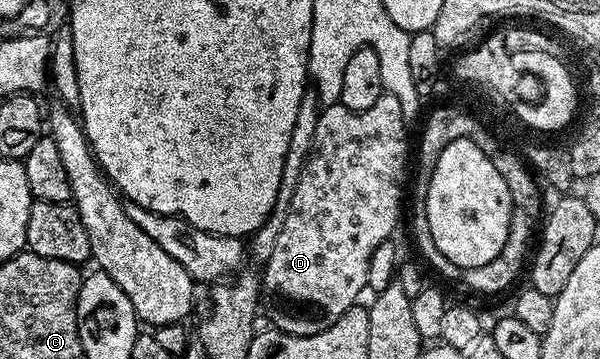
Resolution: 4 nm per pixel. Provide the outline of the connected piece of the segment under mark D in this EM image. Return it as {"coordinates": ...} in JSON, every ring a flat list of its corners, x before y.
{"coordinates":[[385,93,378,97,375,105,370,105,370,109,365,111,351,111,346,109,340,102,327,104,321,110,318,129,314,129,314,141,312,142,312,152,308,154,308,159,304,162,302,177,298,177,298,189,294,189,294,197,290,201,290,209,286,221,282,225,282,233,278,233,278,241,274,245,274,253,270,253,268,262,262,267,262,287,265,292,273,291,276,295,281,295,284,299,289,299,292,303,305,303,308,307,317,307,322,314,328,315,329,320,337,319,346,309,357,306,360,294,365,294,368,282,366,273,370,270,370,257,382,241,393,238,392,230,396,227,396,222,400,219,400,202,404,199,404,166,408,163,408,127,402,105,398,97]]}

